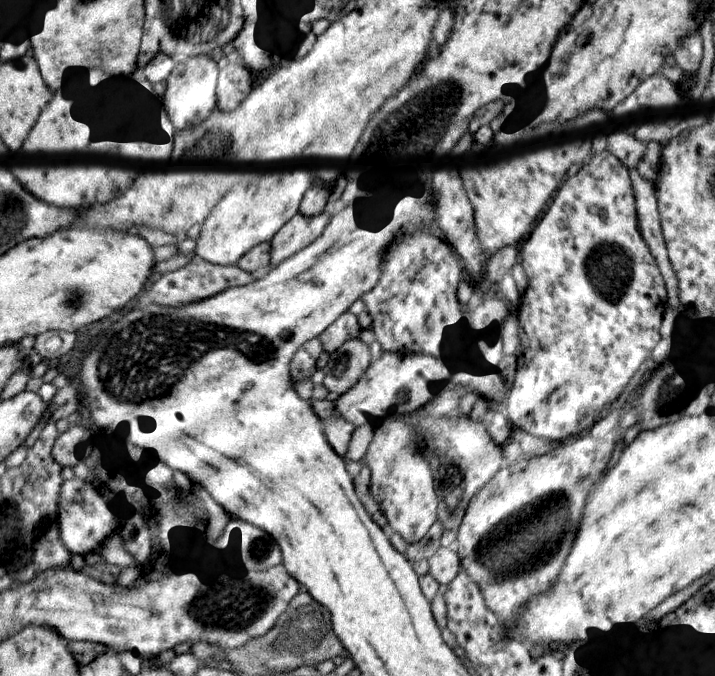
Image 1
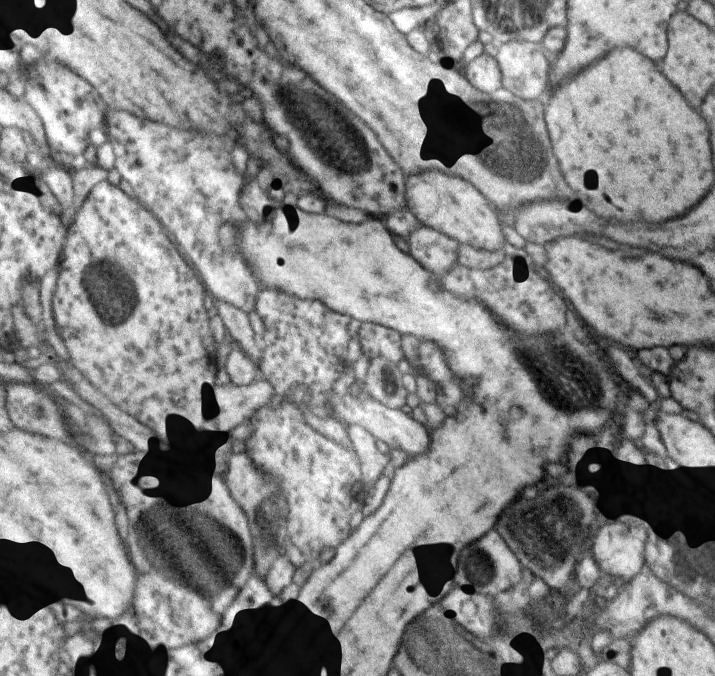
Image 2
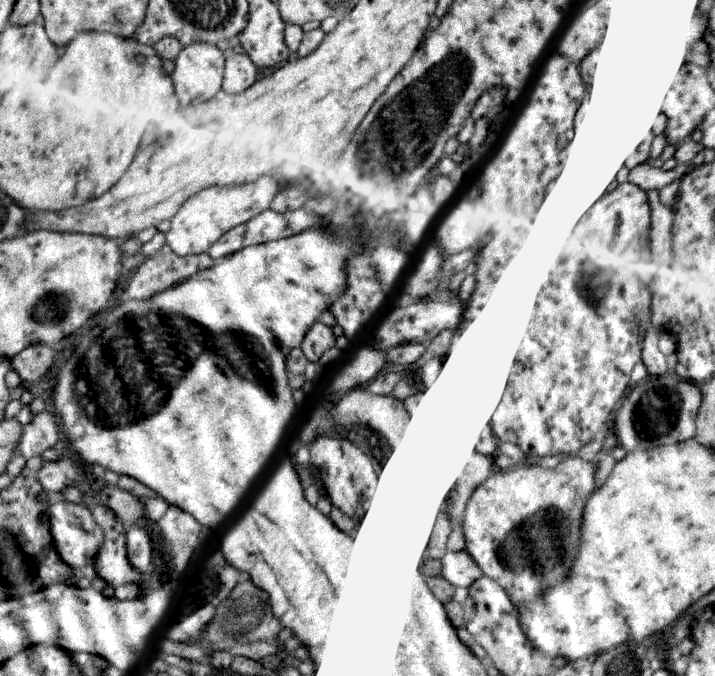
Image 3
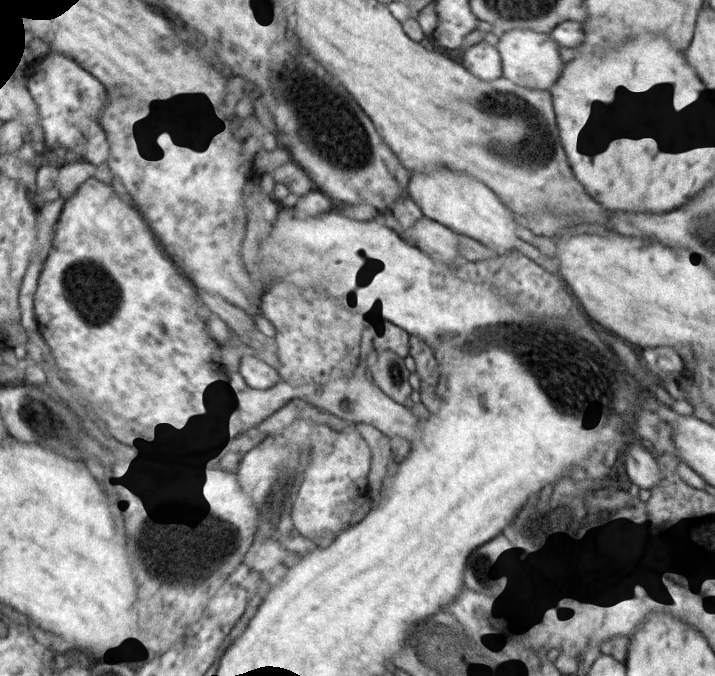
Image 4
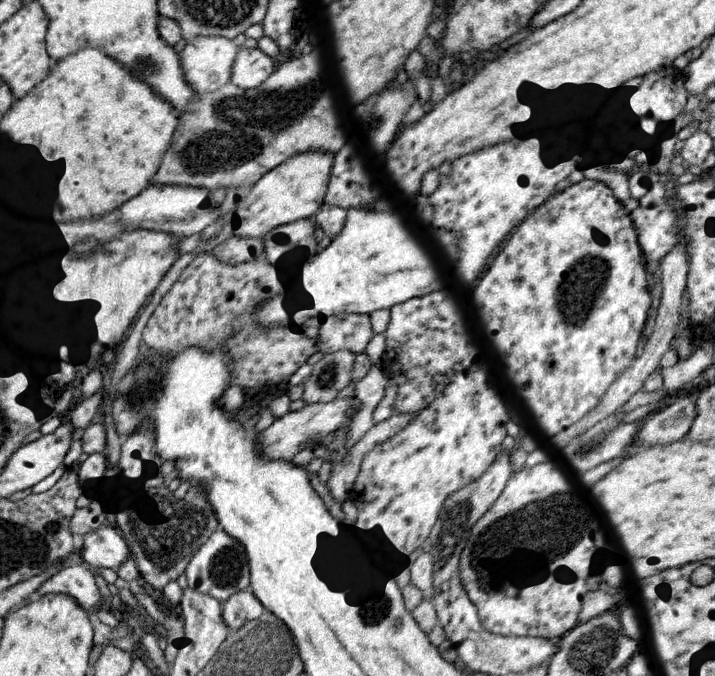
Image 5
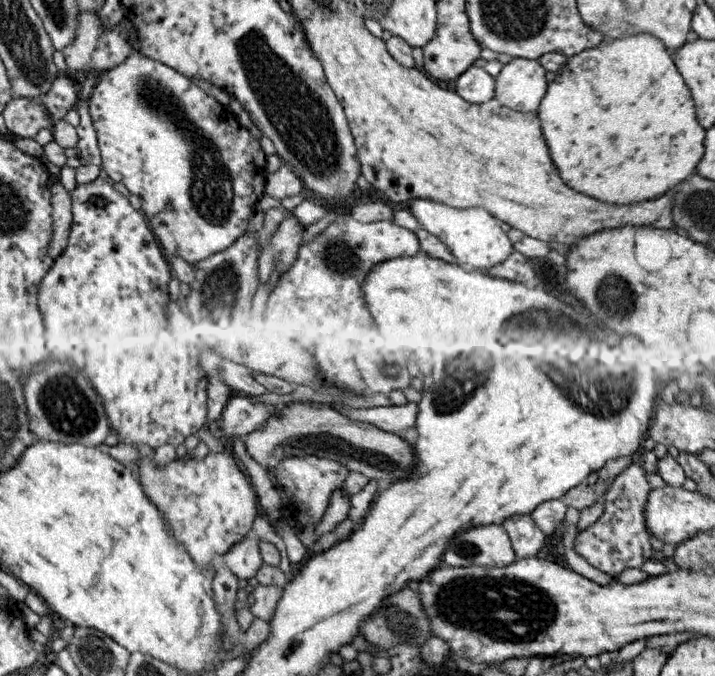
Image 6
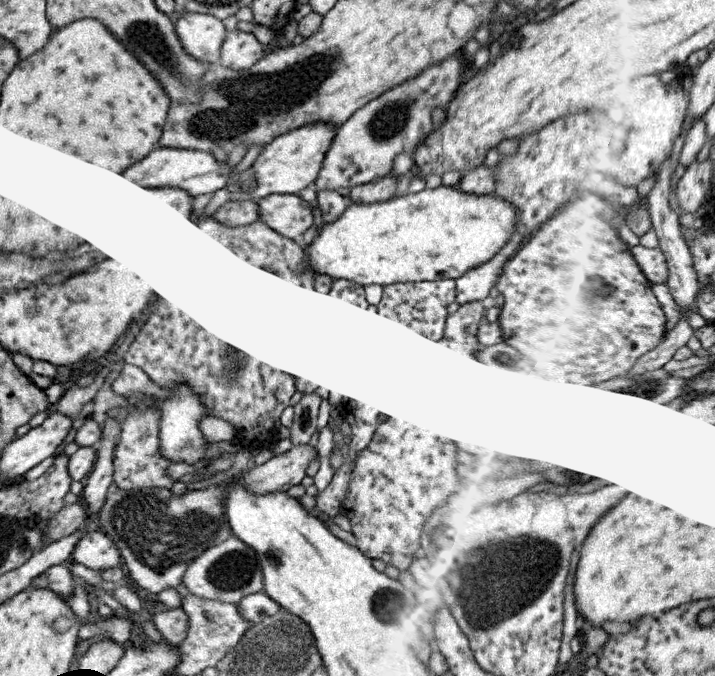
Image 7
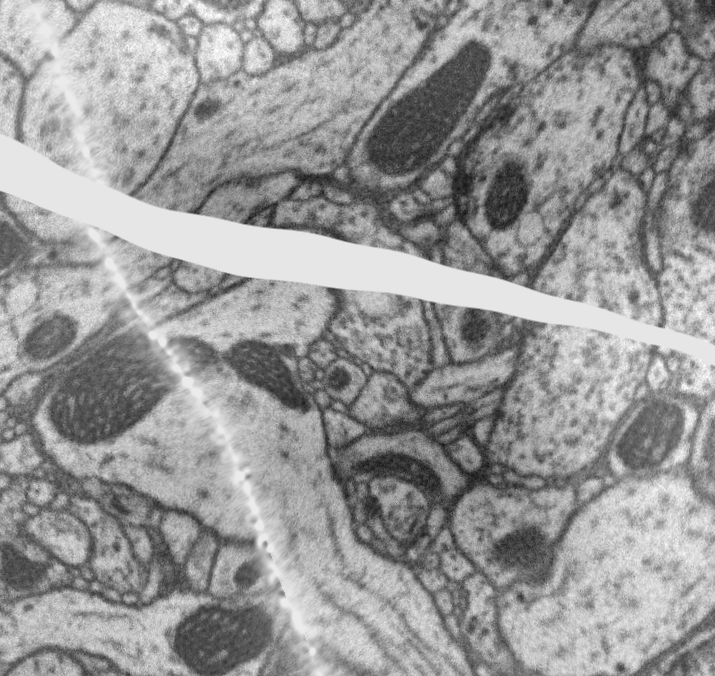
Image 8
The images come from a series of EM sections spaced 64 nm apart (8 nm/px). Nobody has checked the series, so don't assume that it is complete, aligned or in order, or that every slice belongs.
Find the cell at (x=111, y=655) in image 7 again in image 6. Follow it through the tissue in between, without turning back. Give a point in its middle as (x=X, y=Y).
(x=647, y=665)

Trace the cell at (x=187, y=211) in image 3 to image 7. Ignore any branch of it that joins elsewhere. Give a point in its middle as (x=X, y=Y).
(x=291, y=162)

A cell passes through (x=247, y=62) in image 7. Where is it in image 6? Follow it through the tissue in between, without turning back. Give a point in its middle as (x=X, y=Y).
(x=475, y=86)

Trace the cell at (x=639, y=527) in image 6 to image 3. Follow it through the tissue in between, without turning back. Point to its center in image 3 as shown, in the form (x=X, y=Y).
(x=112, y=565)

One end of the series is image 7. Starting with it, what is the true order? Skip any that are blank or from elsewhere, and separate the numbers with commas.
7, 5, 2, 4, 1, 3, 8, 6

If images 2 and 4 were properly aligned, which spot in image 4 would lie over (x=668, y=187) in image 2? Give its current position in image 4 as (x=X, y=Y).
(x=677, y=179)

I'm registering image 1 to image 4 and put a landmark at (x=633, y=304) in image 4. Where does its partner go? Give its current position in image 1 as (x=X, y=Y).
(x=80, y=293)

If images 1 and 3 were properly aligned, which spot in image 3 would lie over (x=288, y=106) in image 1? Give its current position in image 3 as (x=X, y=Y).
(x=293, y=95)

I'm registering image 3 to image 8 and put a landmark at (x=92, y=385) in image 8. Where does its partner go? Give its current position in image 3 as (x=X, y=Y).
(x=101, y=364)

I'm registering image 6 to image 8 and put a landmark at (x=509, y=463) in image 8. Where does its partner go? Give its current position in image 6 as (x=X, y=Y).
(x=191, y=429)

